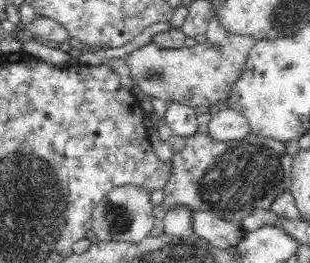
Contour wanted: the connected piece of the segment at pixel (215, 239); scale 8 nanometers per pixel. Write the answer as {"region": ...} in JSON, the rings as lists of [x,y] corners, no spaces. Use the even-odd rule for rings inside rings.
{"region":[[[193,211],[195,212],[194,233],[203,237],[213,246],[236,247],[243,241],[246,232],[240,223],[230,222],[213,212]]]}

